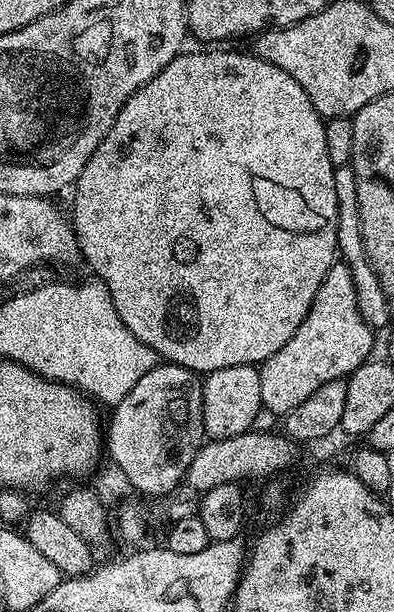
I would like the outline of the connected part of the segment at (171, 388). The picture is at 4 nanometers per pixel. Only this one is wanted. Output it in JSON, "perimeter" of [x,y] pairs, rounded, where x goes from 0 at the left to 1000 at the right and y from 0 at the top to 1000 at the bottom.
{"perimeter":[[[439,595],[396,596],[371,614],[345,623],[335,637],[305,654],[297,663],[287,665],[282,676],[289,678],[282,680],[279,696],[274,690],[274,701],[264,709],[264,722],[274,730],[274,748],[277,753],[299,758],[307,770],[325,778],[332,802],[350,804],[353,801],[355,806],[373,807],[376,812],[393,814],[393,817],[409,815],[414,810],[439,804],[464,783],[470,783],[477,758],[487,758],[487,745],[492,743],[495,734],[518,716],[513,699],[513,624],[508,623],[505,613],[495,611],[490,605],[480,605],[464,598],[444,598]]]}

